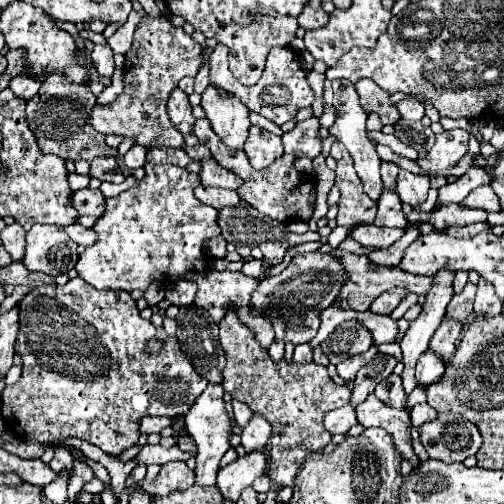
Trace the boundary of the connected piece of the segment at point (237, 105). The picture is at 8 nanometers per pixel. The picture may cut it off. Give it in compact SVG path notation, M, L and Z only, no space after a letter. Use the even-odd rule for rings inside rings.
M209 85L201 95L201 107L211 121L213 131L233 149L243 149L249 123L249 109L237 97L221 97L215 85Z

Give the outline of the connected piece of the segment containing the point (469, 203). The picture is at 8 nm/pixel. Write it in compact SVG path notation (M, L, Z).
M481 185L481 187L473 189L463 199L461 205L469 207L469 209L483 209L483 211L499 211L501 209L499 199L497 199L497 195L493 193L493 189L489 185Z

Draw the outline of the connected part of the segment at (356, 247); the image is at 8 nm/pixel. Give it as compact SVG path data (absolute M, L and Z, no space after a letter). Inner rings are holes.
M347 237L344 241L342 241L339 247L349 252L357 253L357 255L367 256L370 252L374 251L374 249L361 247L361 245L359 245L359 243L357 243L355 240L351 239L351 237Z

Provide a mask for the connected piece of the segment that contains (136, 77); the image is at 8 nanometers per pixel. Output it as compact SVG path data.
M145 15L135 29L135 39L125 55L125 89L111 105L95 105L91 123L105 135L135 139L143 147L183 147L183 135L167 115L167 97L183 77L195 77L201 67L201 45L181 27L173 27L167 17Z

